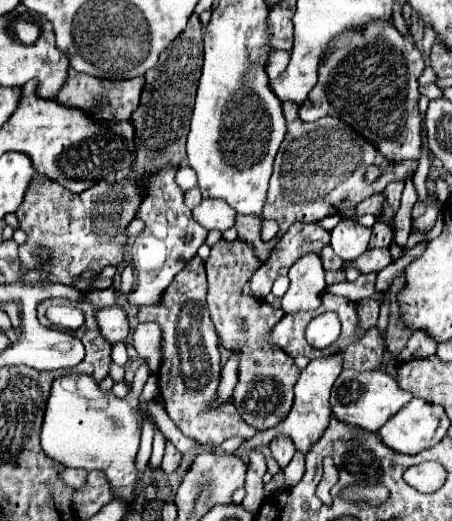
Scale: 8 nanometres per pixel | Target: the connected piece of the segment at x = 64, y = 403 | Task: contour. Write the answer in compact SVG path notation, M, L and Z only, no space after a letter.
M142 363L135 373L132 390L123 400L115 398L111 392L101 392L91 376L71 374L55 380L41 430L41 446L47 456L73 468L103 470L111 482L115 498L131 502L137 480L135 456L141 436L138 398L148 378L149 367Z

